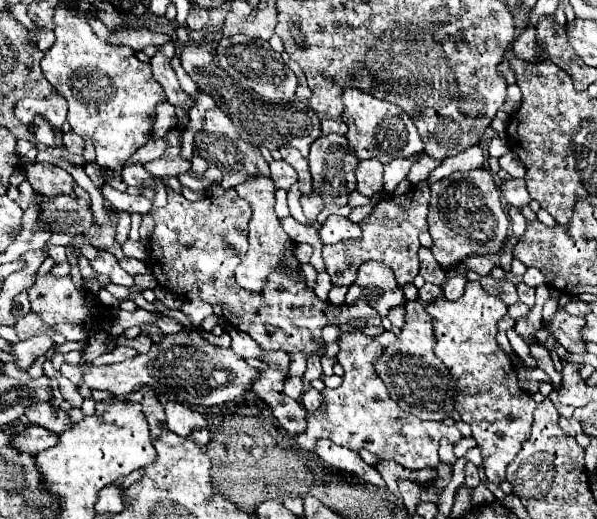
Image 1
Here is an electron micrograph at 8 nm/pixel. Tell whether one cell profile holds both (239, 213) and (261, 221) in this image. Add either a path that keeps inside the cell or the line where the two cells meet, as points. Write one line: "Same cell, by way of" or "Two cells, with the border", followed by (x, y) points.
Two cells, with the border (235, 189), (239, 197), (242, 197), (249, 203), (252, 209), (252, 217), (249, 223), (249, 250), (244, 258), (240, 260), (240, 265), (235, 270)

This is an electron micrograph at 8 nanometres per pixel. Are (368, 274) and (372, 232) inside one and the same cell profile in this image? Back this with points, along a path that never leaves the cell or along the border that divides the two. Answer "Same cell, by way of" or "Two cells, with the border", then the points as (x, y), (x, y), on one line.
Two cells, with the border (348, 288), (353, 285), (354, 280), (357, 280), (360, 266), (368, 262), (379, 262), (387, 265), (395, 274), (399, 287), (402, 288)

